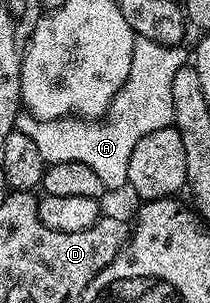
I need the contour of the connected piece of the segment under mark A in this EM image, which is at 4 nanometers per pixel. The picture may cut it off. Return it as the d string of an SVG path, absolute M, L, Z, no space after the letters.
M137 38L133 44L131 72L127 72L123 88L119 88L119 92L111 100L109 110L100 120L70 116L42 122L39 118L29 116L26 117L26 122L24 119L20 123L20 133L35 140L35 148L39 148L39 156L43 156L46 164L78 161L99 176L106 191L112 192L120 186L124 187L135 144L151 132L173 126L171 84L176 72L187 62L181 49L180 45L164 46L155 40Z

